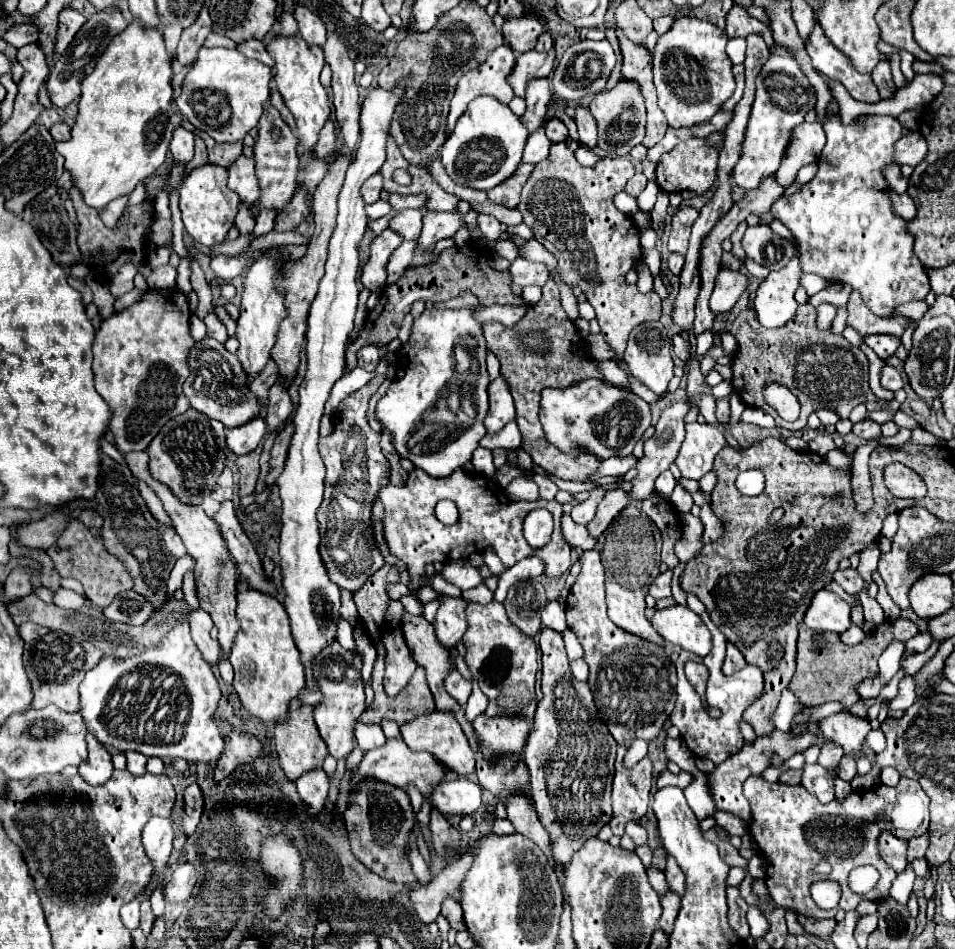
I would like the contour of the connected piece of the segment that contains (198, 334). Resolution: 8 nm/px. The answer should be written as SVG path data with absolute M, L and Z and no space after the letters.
M194 315L190 318L190 333L196 342L204 340L207 334L207 328L204 322Z

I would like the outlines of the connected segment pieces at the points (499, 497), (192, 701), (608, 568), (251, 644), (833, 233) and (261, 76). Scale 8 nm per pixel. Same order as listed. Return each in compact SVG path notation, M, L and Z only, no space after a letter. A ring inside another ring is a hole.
M414 468L408 472L408 482L404 486L386 484L380 486L378 498L384 504L384 538L390 548L390 554L398 556L410 574L408 590L416 594L416 590L422 588L422 580L426 578L426 564L434 562L450 562L450 560L462 560L470 554L484 552L486 548L492 548L494 554L506 564L514 566L518 560L526 556L540 556L546 564L546 576L562 576L570 568L570 546L560 536L560 516L562 506L556 500L536 500L536 502L512 502L500 484L494 484L486 476L468 474L466 470L458 468L448 478L434 478L426 474L424 470ZM448 498L452 500L458 510L460 518L456 524L446 526L442 524L436 514L434 506L438 500ZM536 508L546 508L554 516L554 532L552 540L542 548L528 546L524 534L522 534L522 522L528 512Z
M184 618L182 624L172 628L160 646L144 650L140 656L132 658L102 658L82 680L80 684L80 716L84 718L86 730L92 732L102 744L112 746L118 752L140 752L144 756L158 758L184 758L192 762L210 762L218 760L224 742L212 720L218 700L220 686L210 668L202 658L200 650L192 642L190 624Z
M632 502L616 520L608 526L608 530L598 538L598 552L602 556L602 566L606 572L606 602L608 602L608 616L614 624L618 624L622 630L636 634L648 642L654 642L658 646L666 646L664 638L652 628L652 624L646 620L644 610L646 602L644 596L648 594L648 586L658 576L660 566L660 550L656 542L656 524Z
M244 590L238 594L236 616L240 620L240 632L230 654L234 666L234 690L242 706L262 720L264 724L278 724L288 720L288 706L304 688L304 666L300 664L300 652L292 640L288 614L278 598L256 590Z
M834 114L834 116L830 116L830 118L826 120L824 132L826 132L828 142L826 142L826 146L824 146L824 150L822 150L822 154L820 154L816 176L814 176L808 184L804 184L804 188L800 188L798 192L794 192L792 198L780 198L780 200L774 202L774 216L776 216L782 224L786 224L786 226L792 230L792 234L796 236L796 240L798 240L798 244L800 244L802 270L808 272L808 274L818 274L818 276L826 278L828 282L850 284L854 290L860 292L864 304L866 304L874 314L878 314L878 316L888 316L888 314L892 314L892 310L894 310L896 306L900 306L900 304L904 304L904 302L910 302L910 300L926 300L926 296L928 296L928 292L930 292L928 274L926 274L926 270L924 270L924 264L918 260L918 256L916 256L916 252L914 252L914 238L912 238L912 234L908 232L908 226L906 226L908 222L906 222L904 218L900 218L898 214L892 212L892 202L888 200L892 188L890 188L888 180L886 180L884 174L882 174L884 166L894 164L894 144L896 144L896 142L900 140L900 136L904 134L904 128L900 126L900 122L898 122L894 116L876 116L876 114L860 114L860 116L854 118L850 124L844 126L844 124L840 122L840 116Z
M200 48L198 60L182 82L182 94L176 106L192 126L216 142L242 142L244 136L256 128L264 112L270 96L270 80L272 70L266 64L250 60L234 48Z

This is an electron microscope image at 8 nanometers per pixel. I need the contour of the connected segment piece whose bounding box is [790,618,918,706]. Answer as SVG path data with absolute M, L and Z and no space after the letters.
M894 620L884 622L874 630L872 636L866 636L856 646L846 646L840 642L840 638L832 632L812 632L804 626L804 622L798 624L800 636L798 636L798 652L796 652L796 674L790 682L790 690L804 700L806 706L820 706L830 700L838 700L844 706L852 706L858 700L856 686L866 676L878 674L878 658L892 640L906 642L914 634L918 634L916 624L910 620Z

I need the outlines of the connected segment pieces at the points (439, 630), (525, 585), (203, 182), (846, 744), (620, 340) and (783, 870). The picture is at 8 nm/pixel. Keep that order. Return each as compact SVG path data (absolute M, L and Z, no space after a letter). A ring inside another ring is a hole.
M440 596L442 604L438 608L436 620L434 620L434 630L440 646L446 650L452 650L458 646L466 632L466 602L462 598L452 598L452 596Z
M536 578L518 580L508 590L508 596L504 600L508 620L530 638L534 638L542 628L540 612L544 604L548 604L548 598L544 594L542 584Z
M204 164L190 172L190 176L180 186L180 210L184 228L190 238L202 246L212 246L224 242L228 230L234 226L234 218L238 214L240 198L228 186L228 172L224 168L216 168L212 164Z
M838 712L820 720L820 730L826 736L826 740L836 742L846 756L868 758L870 762L874 762L876 754L864 744L868 732L872 730L866 718L858 718L848 712Z
M558 142L550 146L550 156L534 166L528 182L522 188L520 204L518 204L524 224L532 228L534 238L558 258L560 278L568 286L580 286L588 302L594 306L596 320L602 328L602 336L608 342L608 346L614 350L616 362L620 362L624 356L628 334L642 322L660 320L660 310L662 310L662 304L660 304L662 300L654 290L648 294L642 294L638 292L636 286L626 284L624 280L626 272L632 270L632 266L642 258L640 230L636 228L634 220L628 214L620 212L614 206L614 196L620 190L624 190L630 176L634 176L634 164L630 158L622 158L622 156L602 158L594 168L586 168L576 160L574 152L566 146L566 142Z
M750 776L744 782L744 796L752 808L750 836L758 846L758 852L768 860L766 886L774 902L782 908L792 908L794 912L806 918L834 918L834 910L820 910L814 906L810 896L810 886L818 880L812 876L814 864L828 860L832 872L826 878L832 878L842 888L840 906L842 910L854 910L862 900L880 900L880 896L890 894L892 880L896 872L880 860L876 852L876 840L880 832L888 830L898 838L910 840L928 832L928 804L930 798L916 780L902 778L896 788L874 786L866 792L852 792L844 802L832 800L830 804L820 804L802 784L790 786L782 782L766 782L760 776ZM872 864L880 872L878 886L866 896L854 894L848 888L848 874L856 866Z

